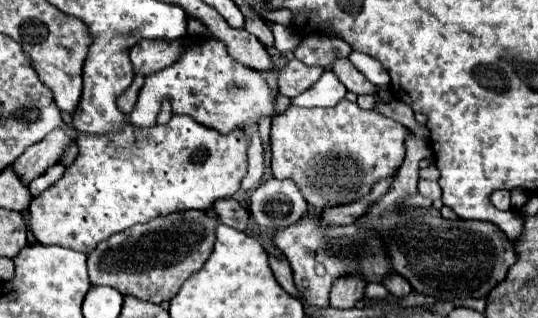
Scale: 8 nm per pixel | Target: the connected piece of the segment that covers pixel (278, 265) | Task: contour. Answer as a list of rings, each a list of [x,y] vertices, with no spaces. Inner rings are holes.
[[[272,254],[268,256],[268,260],[270,260],[270,268],[272,268],[272,274],[274,274],[274,278],[278,280],[278,284],[280,284],[288,294],[300,298],[300,296],[298,296],[298,290],[296,290],[296,286],[294,286],[294,280],[292,280],[290,264],[288,264],[286,260],[280,260],[280,258],[272,256]]]

